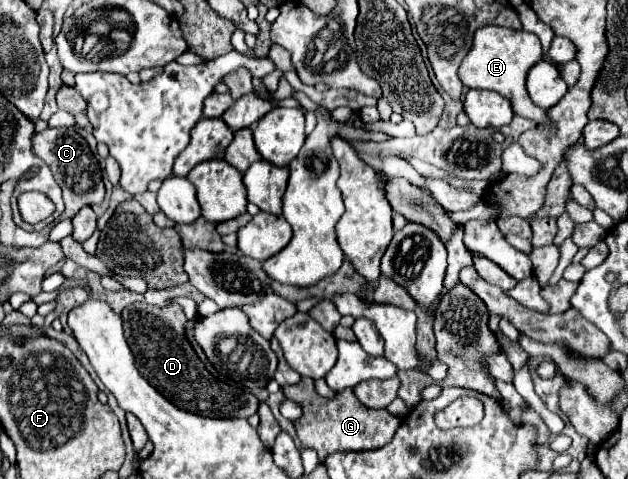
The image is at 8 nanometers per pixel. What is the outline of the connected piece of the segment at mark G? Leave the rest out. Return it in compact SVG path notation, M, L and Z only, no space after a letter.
M303 378L297 386L285 386L283 392L289 400L295 400L303 406L303 416L299 420L295 420L297 436L303 446L317 450L321 462L325 460L325 456L329 456L329 452L381 448L393 438L397 426L401 424L399 418L389 414L385 408L373 410L373 408L363 406L351 388L337 392L337 396L333 400L329 400L315 392L313 380Z

